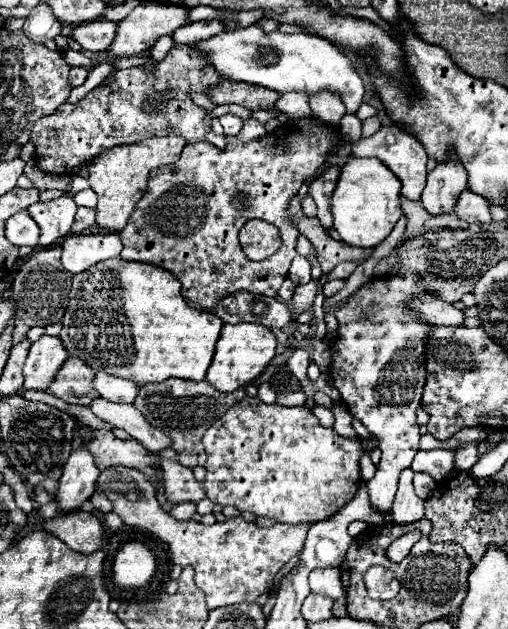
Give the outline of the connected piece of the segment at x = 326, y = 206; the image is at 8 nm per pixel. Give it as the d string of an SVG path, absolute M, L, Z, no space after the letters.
M328 167L320 177L312 179L308 185L308 195L318 205L318 221L324 227L324 231L330 233L332 229L332 213L330 213L330 197L338 183L338 167Z

